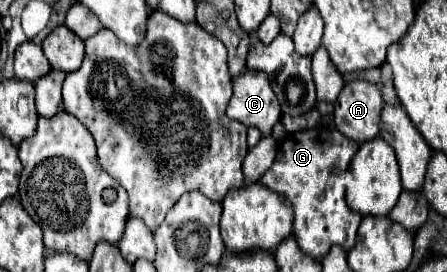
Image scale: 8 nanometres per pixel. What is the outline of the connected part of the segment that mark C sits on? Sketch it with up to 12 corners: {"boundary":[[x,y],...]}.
{"boundary":[[263,71],[233,77],[227,117],[271,135],[281,107]]}

